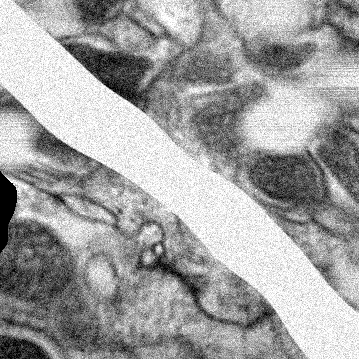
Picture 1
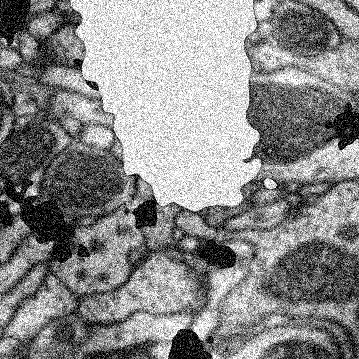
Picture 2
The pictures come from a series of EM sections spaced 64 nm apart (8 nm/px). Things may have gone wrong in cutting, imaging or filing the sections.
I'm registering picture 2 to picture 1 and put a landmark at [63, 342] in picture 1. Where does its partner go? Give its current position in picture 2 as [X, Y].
[250, 333]

